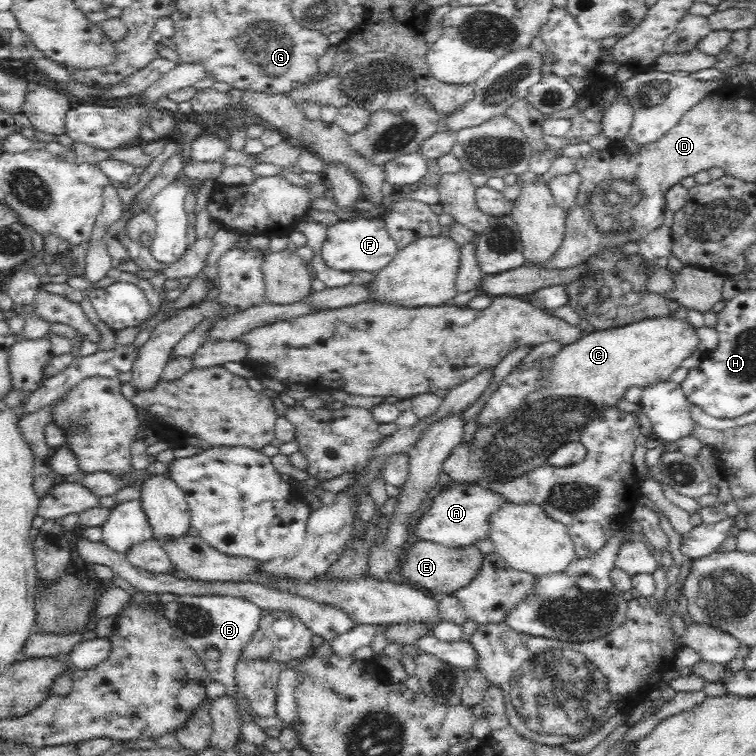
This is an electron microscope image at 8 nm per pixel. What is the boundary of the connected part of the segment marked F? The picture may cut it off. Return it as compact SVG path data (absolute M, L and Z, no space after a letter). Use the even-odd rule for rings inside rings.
M382 217L355 218L351 221L338 221L328 228L328 236L322 244L322 256L328 266L349 272L375 273L388 266L398 252L396 243L390 238Z

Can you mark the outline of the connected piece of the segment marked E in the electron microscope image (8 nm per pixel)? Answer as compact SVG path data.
M416 541L400 563L396 577L410 586L420 590L426 589L434 594L451 595L454 590L468 586L482 566L483 555L473 545L460 549L448 549L432 542Z

